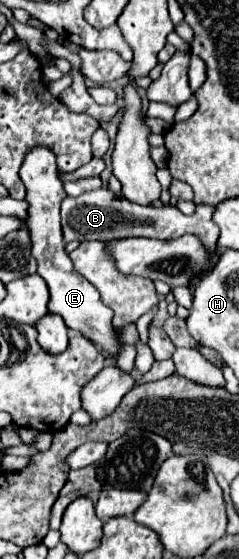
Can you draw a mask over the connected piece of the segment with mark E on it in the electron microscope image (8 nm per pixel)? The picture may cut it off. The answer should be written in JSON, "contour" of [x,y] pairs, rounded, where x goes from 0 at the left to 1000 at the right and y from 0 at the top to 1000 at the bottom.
{"contour":[[[146,263],[138,270],[121,270],[113,274],[113,284],[105,284],[96,299],[88,299],[88,320],[105,327],[113,352],[121,349],[146,349],[146,363],[138,363],[146,370],[130,370],[130,363],[121,363],[121,374],[113,374],[113,410],[121,410],[130,435],[138,435],[138,460],[155,463],[155,474],[163,474],[163,485],[155,488],[188,499],[188,506],[205,513],[205,524],[213,524],[205,556],[255,564],[272,571],[280,585],[339,592],[364,606],[381,606],[397,614],[423,614],[456,628],[498,628],[506,617],[481,606],[481,585],[464,581],[473,556],[456,556],[456,549],[439,549],[423,542],[423,528],[406,528],[406,517],[339,488],[314,485],[305,467],[289,463],[289,456],[272,449],[272,431],[264,431],[264,420],[255,420],[255,385],[247,385],[255,381],[255,360],[272,356],[272,342],[264,342],[264,327],[247,324],[247,306],[238,306],[238,292],[230,292],[222,270],[205,270],[197,263]]]}

